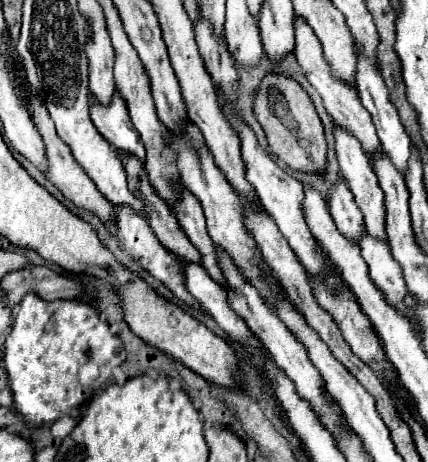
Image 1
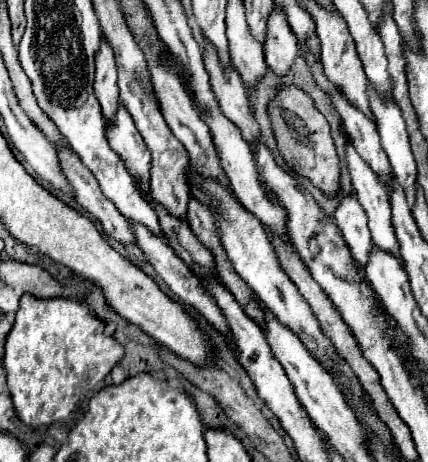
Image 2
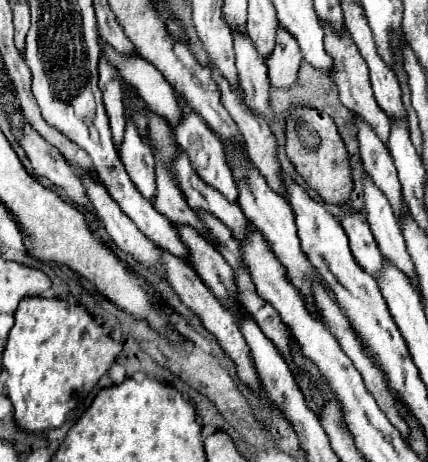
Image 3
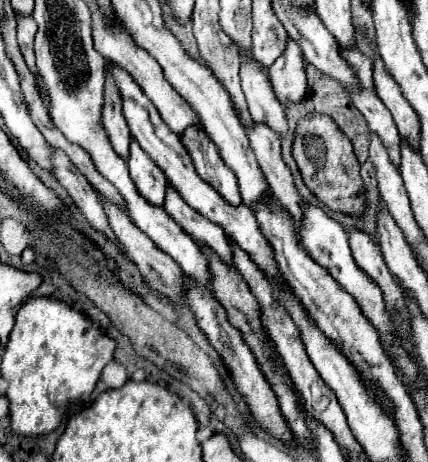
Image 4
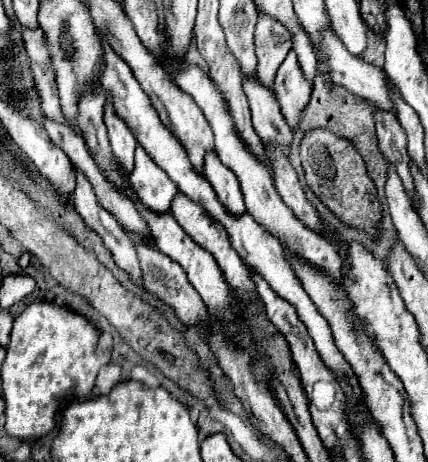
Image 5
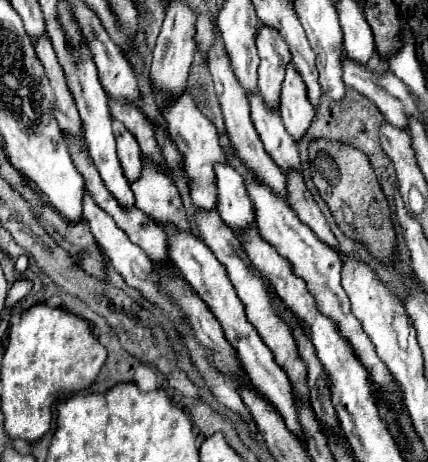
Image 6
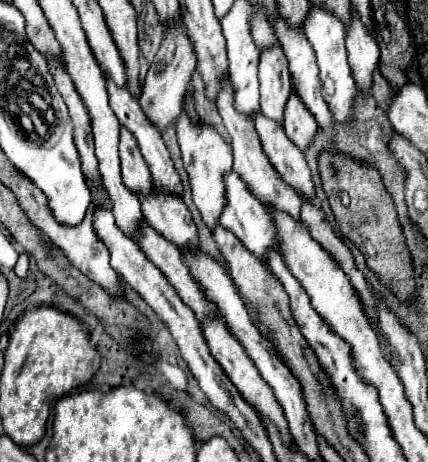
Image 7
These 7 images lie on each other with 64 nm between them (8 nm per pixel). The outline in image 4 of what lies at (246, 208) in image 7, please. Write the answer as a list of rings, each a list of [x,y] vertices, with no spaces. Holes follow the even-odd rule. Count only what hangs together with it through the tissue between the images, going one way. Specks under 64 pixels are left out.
[[[188,126],[180,140],[188,148],[198,176],[206,180],[228,204],[242,204],[236,176],[224,164],[220,150],[216,150],[216,144],[212,144],[208,134],[200,130],[200,126]]]

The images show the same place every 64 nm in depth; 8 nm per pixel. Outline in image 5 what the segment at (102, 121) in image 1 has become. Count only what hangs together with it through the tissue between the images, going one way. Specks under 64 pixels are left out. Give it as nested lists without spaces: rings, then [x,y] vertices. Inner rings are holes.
[[[136,146],[134,170],[130,174],[130,184],[134,186],[142,204],[154,212],[168,212],[172,196],[178,194],[176,184],[166,176],[162,168],[158,168],[152,158],[146,156],[144,148]]]

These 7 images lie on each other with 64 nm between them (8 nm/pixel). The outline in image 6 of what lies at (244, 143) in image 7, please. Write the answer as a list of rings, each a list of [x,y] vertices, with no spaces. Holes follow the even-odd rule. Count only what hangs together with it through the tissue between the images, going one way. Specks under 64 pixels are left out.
[[[216,28],[216,40],[214,40],[214,44],[210,46],[206,58],[208,58],[208,68],[210,68],[210,74],[212,74],[212,80],[214,80],[218,104],[220,104],[220,110],[222,110],[222,116],[224,116],[226,132],[228,132],[228,136],[230,136],[230,140],[232,140],[232,146],[234,146],[236,154],[240,156],[240,160],[244,160],[244,164],[248,164],[248,168],[256,174],[258,180],[262,180],[264,184],[268,184],[278,196],[286,196],[286,190],[284,190],[284,174],[282,174],[282,170],[274,164],[274,160],[268,156],[268,152],[264,152],[262,140],[260,140],[258,132],[256,132],[254,126],[252,126],[248,98],[246,98],[244,88],[240,86],[240,82],[236,82],[236,74],[234,74],[234,70],[232,70],[232,64],[230,64],[230,58],[228,58],[228,52],[226,52],[226,48],[224,48],[222,34],[220,34],[218,28]]]

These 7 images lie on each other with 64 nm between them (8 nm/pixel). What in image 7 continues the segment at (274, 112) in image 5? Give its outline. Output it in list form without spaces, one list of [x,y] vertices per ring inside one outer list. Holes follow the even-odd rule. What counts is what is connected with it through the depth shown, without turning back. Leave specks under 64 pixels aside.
[[[256,112],[254,124],[262,140],[264,154],[280,172],[284,182],[292,186],[298,194],[314,200],[314,184],[312,184],[312,176],[302,150],[296,148],[292,140],[288,140],[284,128],[276,124],[276,120],[266,118],[262,112]]]

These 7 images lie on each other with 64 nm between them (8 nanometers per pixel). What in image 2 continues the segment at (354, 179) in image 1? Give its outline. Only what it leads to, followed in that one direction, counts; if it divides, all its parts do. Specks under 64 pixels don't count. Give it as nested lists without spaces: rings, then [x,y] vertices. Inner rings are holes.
[[[348,140],[346,144],[346,166],[350,172],[356,198],[368,216],[368,228],[372,234],[372,242],[396,256],[396,236],[392,236],[388,192],[380,184],[372,168],[360,158],[352,140]]]

